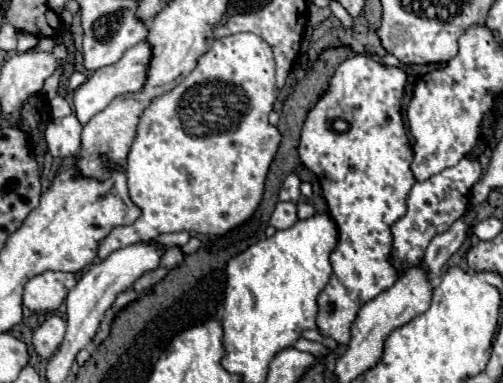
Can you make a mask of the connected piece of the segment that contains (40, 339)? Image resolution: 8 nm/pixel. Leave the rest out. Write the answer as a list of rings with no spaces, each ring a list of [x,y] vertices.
[[[50,316],[44,324],[34,332],[34,352],[40,360],[48,360],[56,348],[60,346],[66,332],[66,320],[62,316]]]

